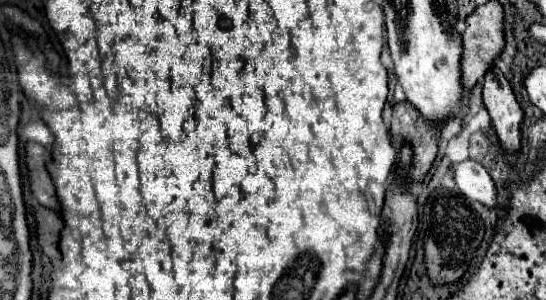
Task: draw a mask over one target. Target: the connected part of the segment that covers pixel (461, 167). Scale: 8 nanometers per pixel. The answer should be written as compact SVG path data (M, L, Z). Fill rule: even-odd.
M472 159L456 163L456 165L452 165L452 175L454 175L454 181L456 181L458 189L468 199L480 201L488 207L496 207L494 181L480 163L476 163Z

